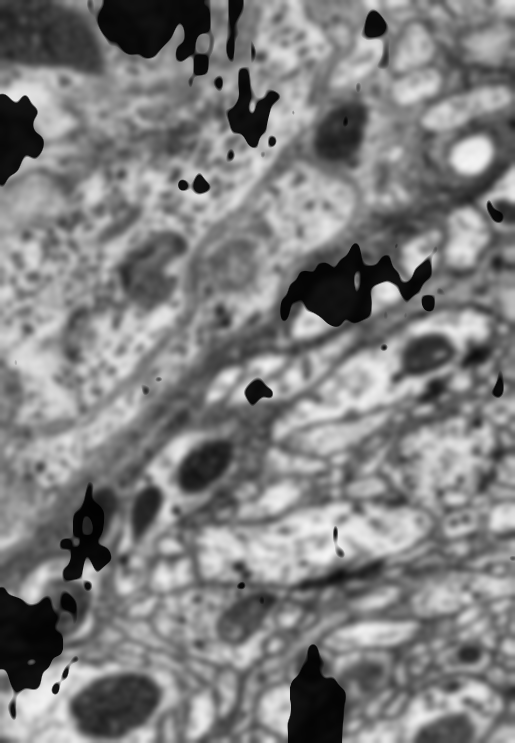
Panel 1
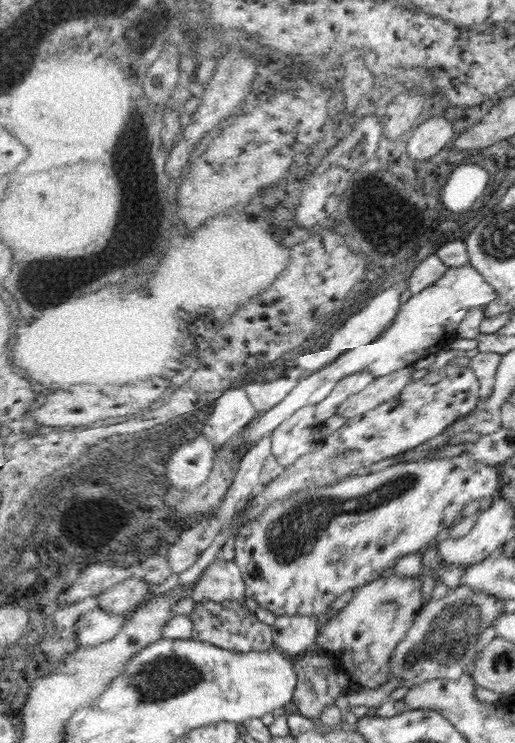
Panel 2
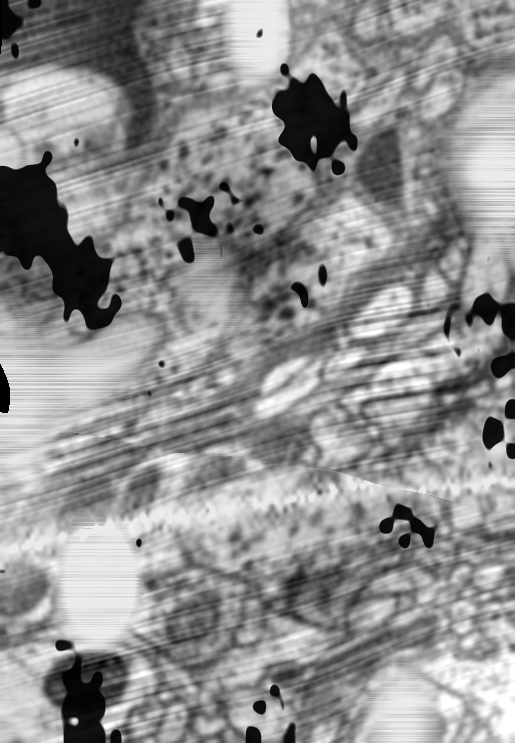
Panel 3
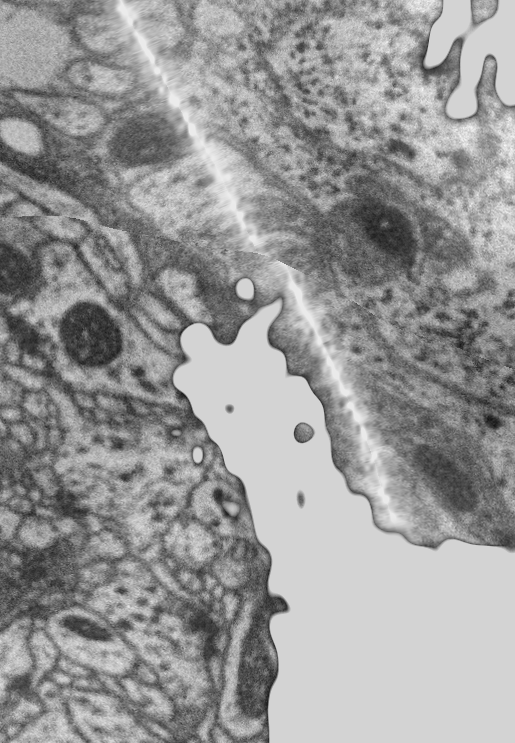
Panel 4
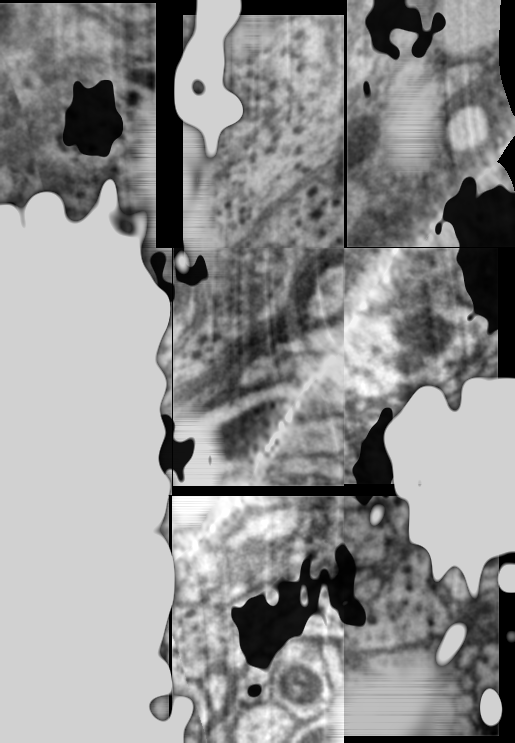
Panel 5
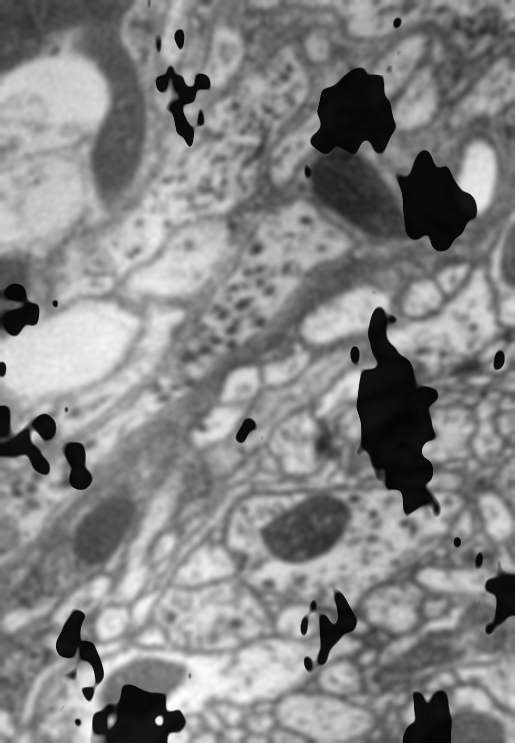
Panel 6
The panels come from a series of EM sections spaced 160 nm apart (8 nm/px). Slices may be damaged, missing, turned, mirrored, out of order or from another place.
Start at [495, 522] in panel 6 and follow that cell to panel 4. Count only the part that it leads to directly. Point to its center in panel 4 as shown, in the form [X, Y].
[36, 534]

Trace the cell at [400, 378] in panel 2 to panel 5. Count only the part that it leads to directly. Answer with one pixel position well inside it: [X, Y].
[337, 435]

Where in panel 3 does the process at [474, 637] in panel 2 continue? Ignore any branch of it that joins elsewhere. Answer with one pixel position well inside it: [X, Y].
[329, 685]

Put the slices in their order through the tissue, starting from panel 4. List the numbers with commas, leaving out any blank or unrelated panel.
4, 5, 1, 3, 6, 2

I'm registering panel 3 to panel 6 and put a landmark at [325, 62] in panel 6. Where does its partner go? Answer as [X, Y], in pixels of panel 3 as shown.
[376, 62]

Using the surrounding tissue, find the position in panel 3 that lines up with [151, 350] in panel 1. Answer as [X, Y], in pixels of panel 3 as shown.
[195, 359]

